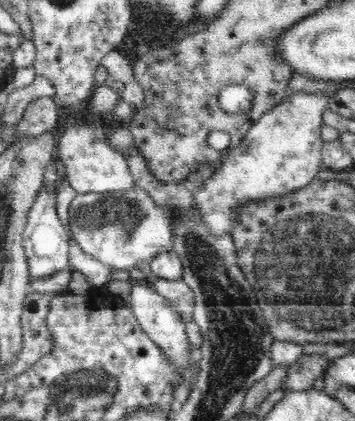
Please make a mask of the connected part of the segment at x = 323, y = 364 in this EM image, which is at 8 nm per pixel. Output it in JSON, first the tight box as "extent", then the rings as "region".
{"extent":[281,353,331,392],"region":[[[302,353],[289,366],[286,380],[282,382],[281,388],[284,389],[284,392],[312,389],[314,381],[324,375],[331,362],[318,354],[306,355]]]}

